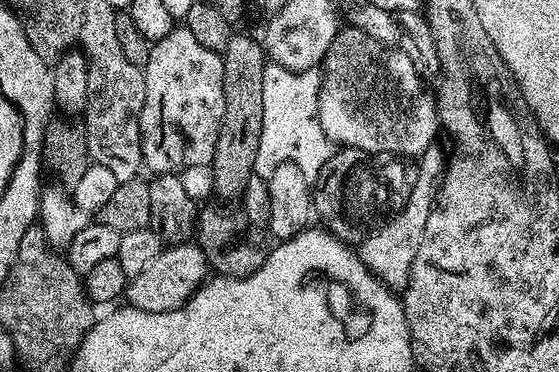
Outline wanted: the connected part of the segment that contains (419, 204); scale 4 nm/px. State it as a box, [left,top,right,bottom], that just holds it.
[357,144,444,292]

